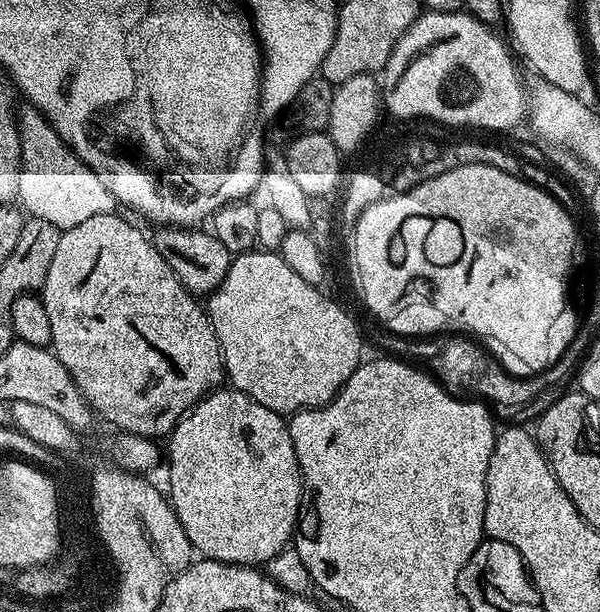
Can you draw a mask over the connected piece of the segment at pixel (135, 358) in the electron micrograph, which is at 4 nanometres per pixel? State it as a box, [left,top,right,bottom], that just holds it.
[40,212,223,440]

